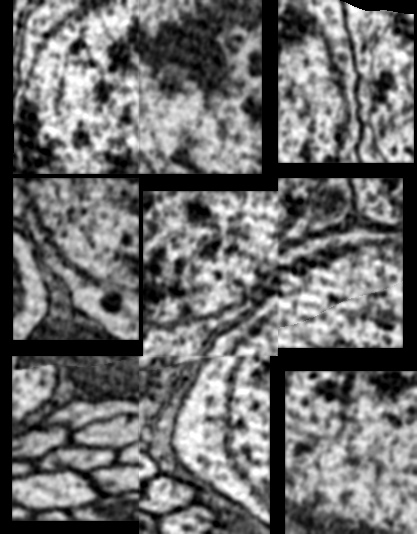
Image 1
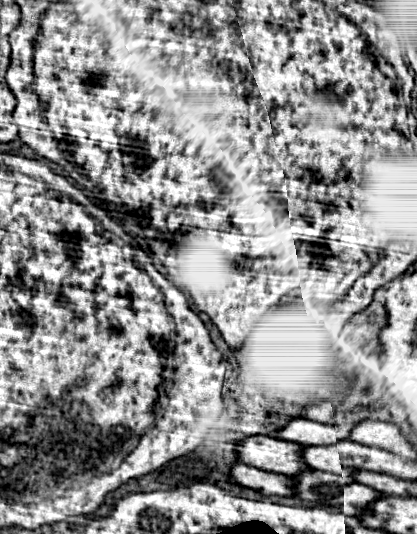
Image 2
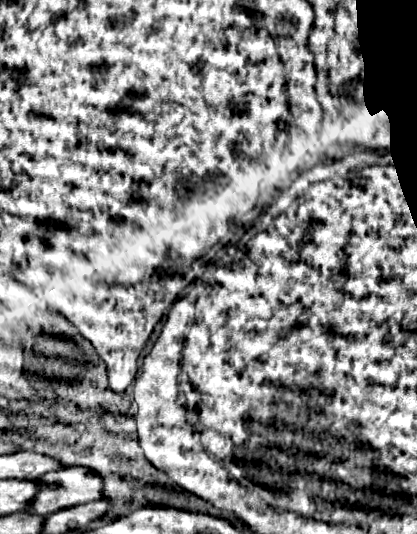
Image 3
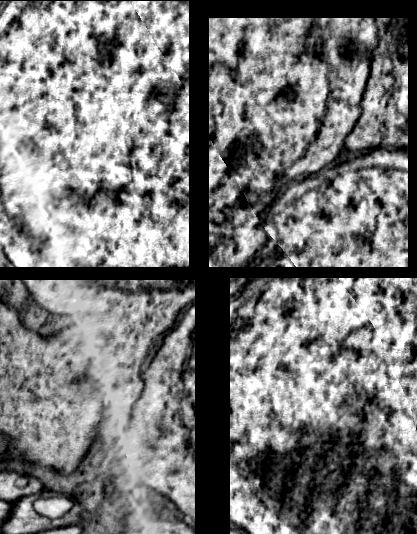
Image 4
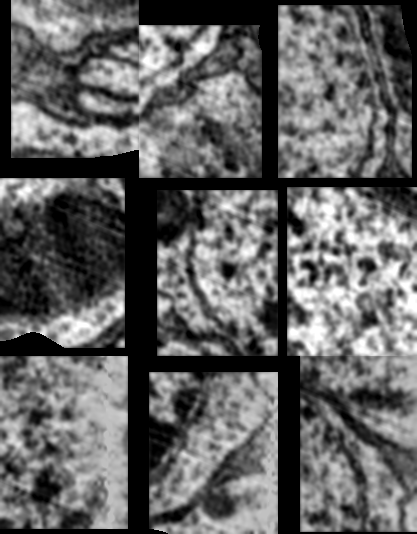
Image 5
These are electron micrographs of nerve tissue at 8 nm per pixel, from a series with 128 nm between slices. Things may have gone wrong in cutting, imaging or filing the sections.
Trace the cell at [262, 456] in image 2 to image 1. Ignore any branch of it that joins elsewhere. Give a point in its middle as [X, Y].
[165, 495]

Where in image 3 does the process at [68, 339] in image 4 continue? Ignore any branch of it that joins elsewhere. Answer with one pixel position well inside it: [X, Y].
[3, 375]

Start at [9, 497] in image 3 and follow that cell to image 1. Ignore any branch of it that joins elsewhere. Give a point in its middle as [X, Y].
[121, 478]

